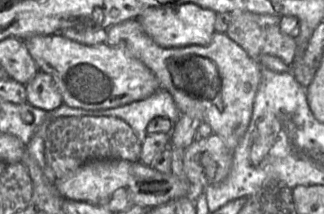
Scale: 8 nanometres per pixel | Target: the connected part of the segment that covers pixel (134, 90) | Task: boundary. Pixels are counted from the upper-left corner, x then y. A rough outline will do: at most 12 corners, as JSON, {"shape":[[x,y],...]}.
{"shape":[[61,34],[23,40],[63,103],[148,98],[153,72],[124,45]]}

